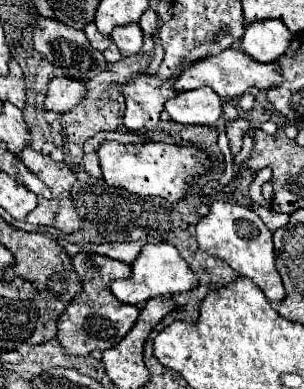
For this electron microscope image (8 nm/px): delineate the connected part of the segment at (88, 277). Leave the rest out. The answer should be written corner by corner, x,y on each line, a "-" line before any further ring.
76,254
72,258
72,264
82,280
84,292
76,296
70,306
64,310
64,314
58,318
58,340
64,348
64,352
74,356
86,356
94,350
108,350
114,348
126,332
134,326
140,306
136,304
122,304
112,292
110,282
116,278
130,278
132,268
124,262
100,256
100,254

